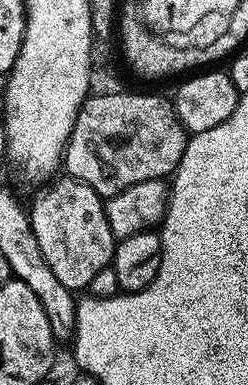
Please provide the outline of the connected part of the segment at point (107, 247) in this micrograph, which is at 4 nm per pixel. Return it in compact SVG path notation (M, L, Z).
M64 179L50 183L44 189L46 192L34 202L33 208L31 204L28 209L29 221L35 230L35 238L39 238L39 250L43 250L43 258L47 258L47 266L51 266L55 278L59 278L59 282L63 282L63 286L67 286L70 290L78 290L77 288L85 290L88 289L95 274L112 265L115 238L107 222L105 200L102 196L83 181Z

